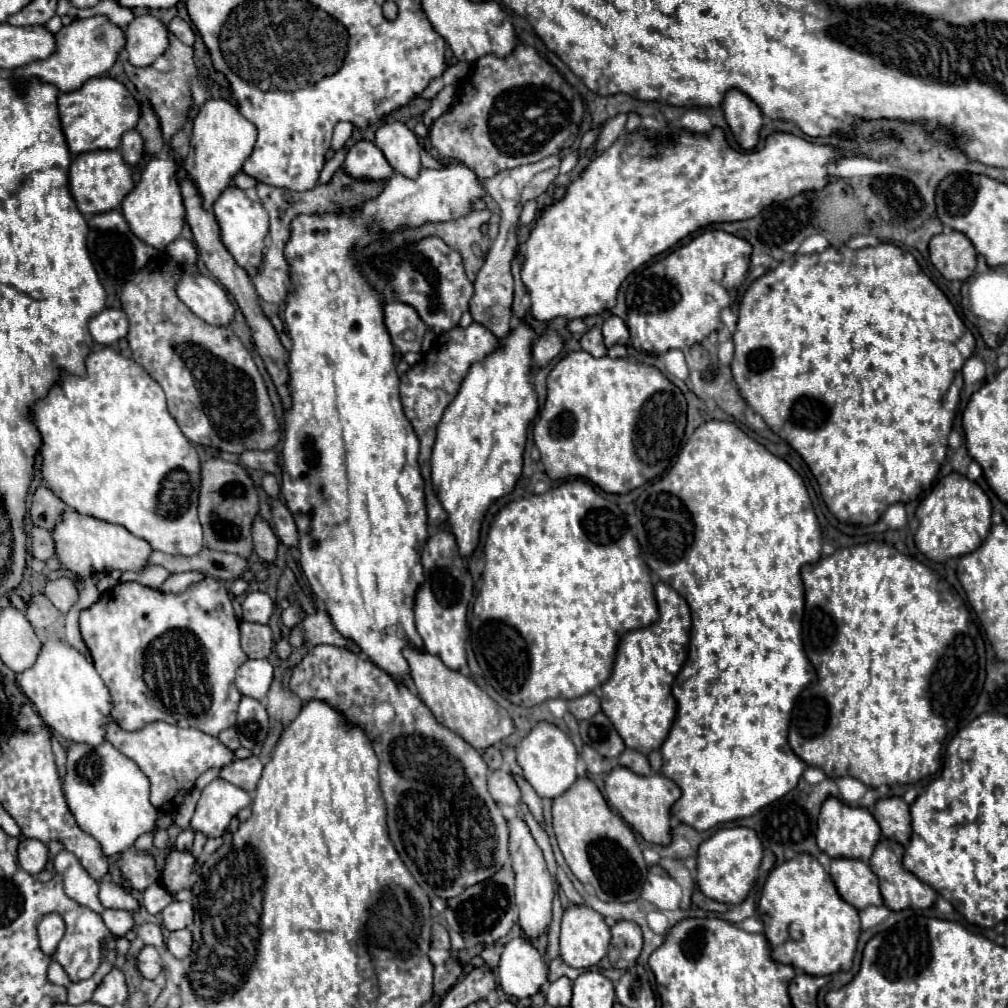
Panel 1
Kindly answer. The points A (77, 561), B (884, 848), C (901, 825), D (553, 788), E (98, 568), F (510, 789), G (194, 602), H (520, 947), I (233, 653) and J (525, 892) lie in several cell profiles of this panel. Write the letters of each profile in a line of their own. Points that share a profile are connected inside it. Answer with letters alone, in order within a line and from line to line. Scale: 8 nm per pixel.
A E
B
C
D
F
G I
H
J

